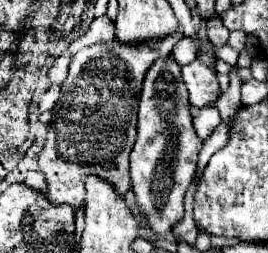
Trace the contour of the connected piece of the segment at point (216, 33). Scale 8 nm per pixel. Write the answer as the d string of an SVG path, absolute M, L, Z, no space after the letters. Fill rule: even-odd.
M211 17L207 21L207 39L213 43L213 45L225 45L227 39L229 39L229 31L225 29L225 25L221 25L221 19L219 17Z

